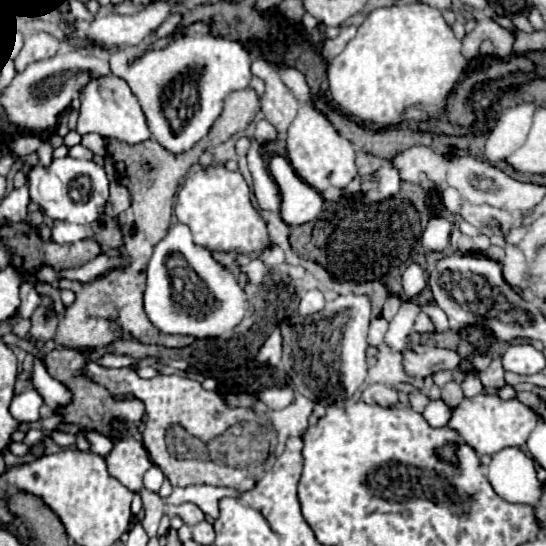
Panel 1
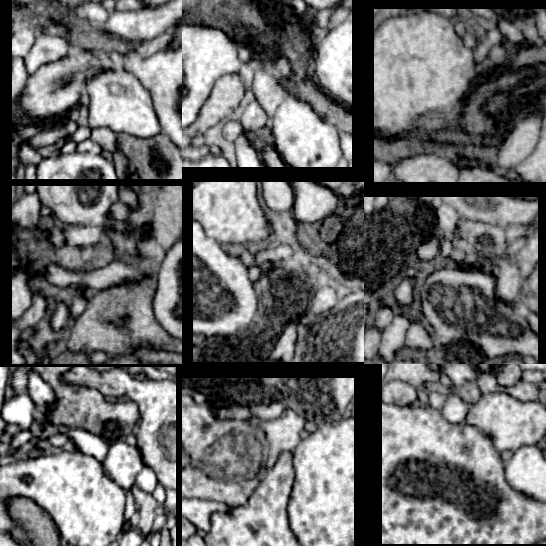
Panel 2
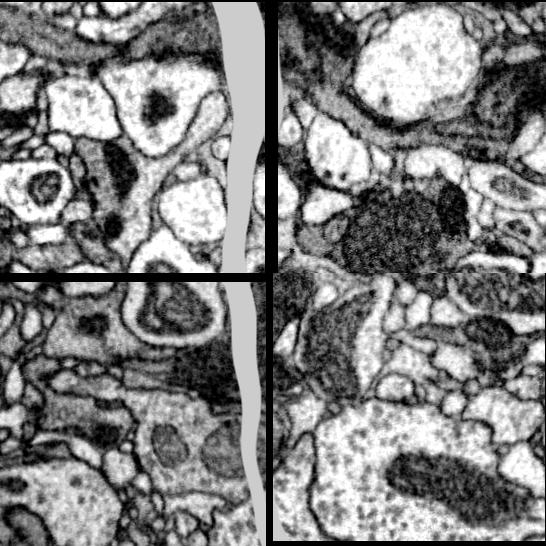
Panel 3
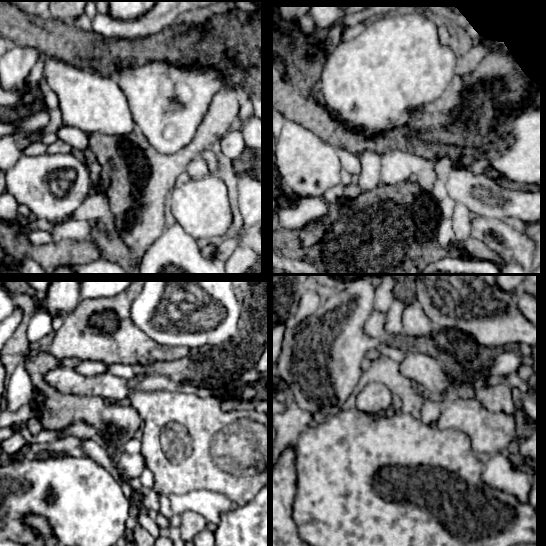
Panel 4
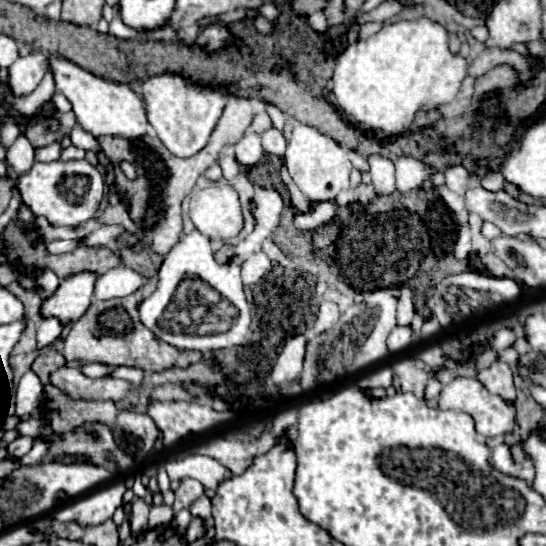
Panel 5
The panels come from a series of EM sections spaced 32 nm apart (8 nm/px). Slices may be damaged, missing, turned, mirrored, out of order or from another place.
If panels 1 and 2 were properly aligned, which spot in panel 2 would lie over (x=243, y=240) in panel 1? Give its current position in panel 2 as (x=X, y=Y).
(x=254, y=238)

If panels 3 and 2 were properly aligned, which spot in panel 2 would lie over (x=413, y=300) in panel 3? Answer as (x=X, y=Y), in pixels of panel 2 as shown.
(x=390, y=322)

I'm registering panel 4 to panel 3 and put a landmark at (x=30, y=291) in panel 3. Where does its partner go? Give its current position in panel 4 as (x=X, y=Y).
(x=44, y=289)

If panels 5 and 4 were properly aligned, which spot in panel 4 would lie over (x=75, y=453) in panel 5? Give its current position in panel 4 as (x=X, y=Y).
(x=62, y=447)

